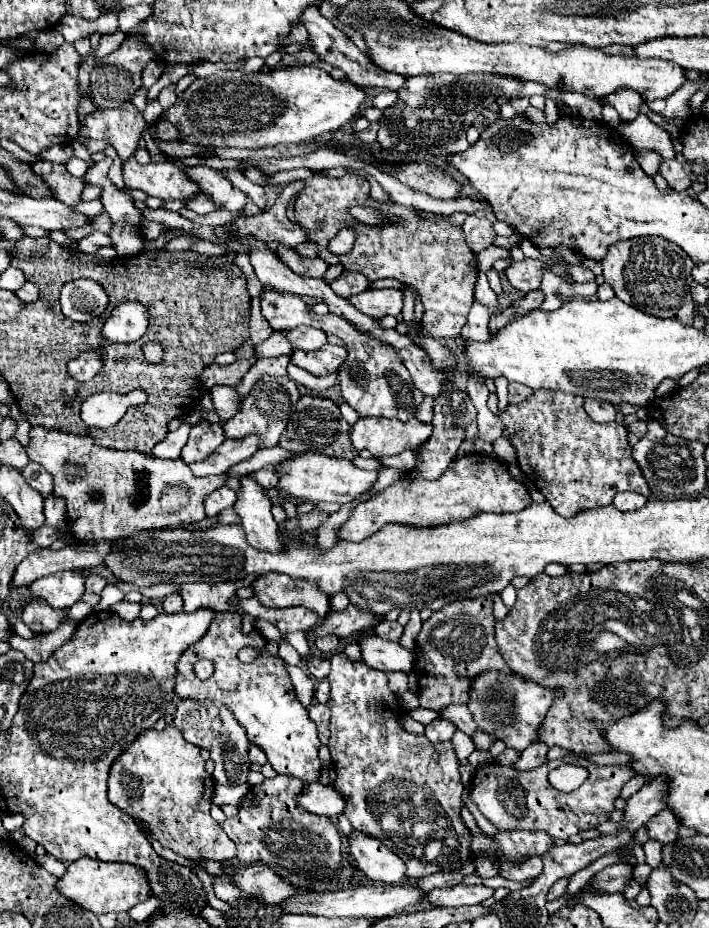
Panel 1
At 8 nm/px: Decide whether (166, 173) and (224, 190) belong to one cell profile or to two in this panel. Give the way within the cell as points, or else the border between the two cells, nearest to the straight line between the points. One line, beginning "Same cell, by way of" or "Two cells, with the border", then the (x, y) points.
Two cells, with the border (183, 171), (191, 180), (199, 184), (205, 194), (208, 194), (219, 205), (219, 210)

